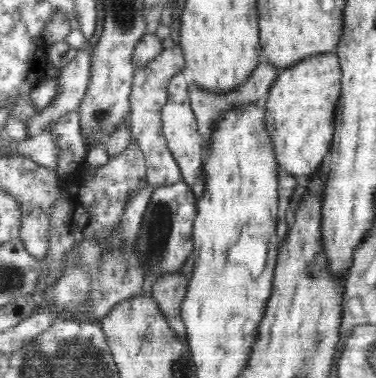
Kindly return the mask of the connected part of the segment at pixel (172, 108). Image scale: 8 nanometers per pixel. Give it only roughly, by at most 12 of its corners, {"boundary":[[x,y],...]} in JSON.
{"boundary":[[182,72],[168,83],[161,122],[181,181],[194,187],[203,140]]}

